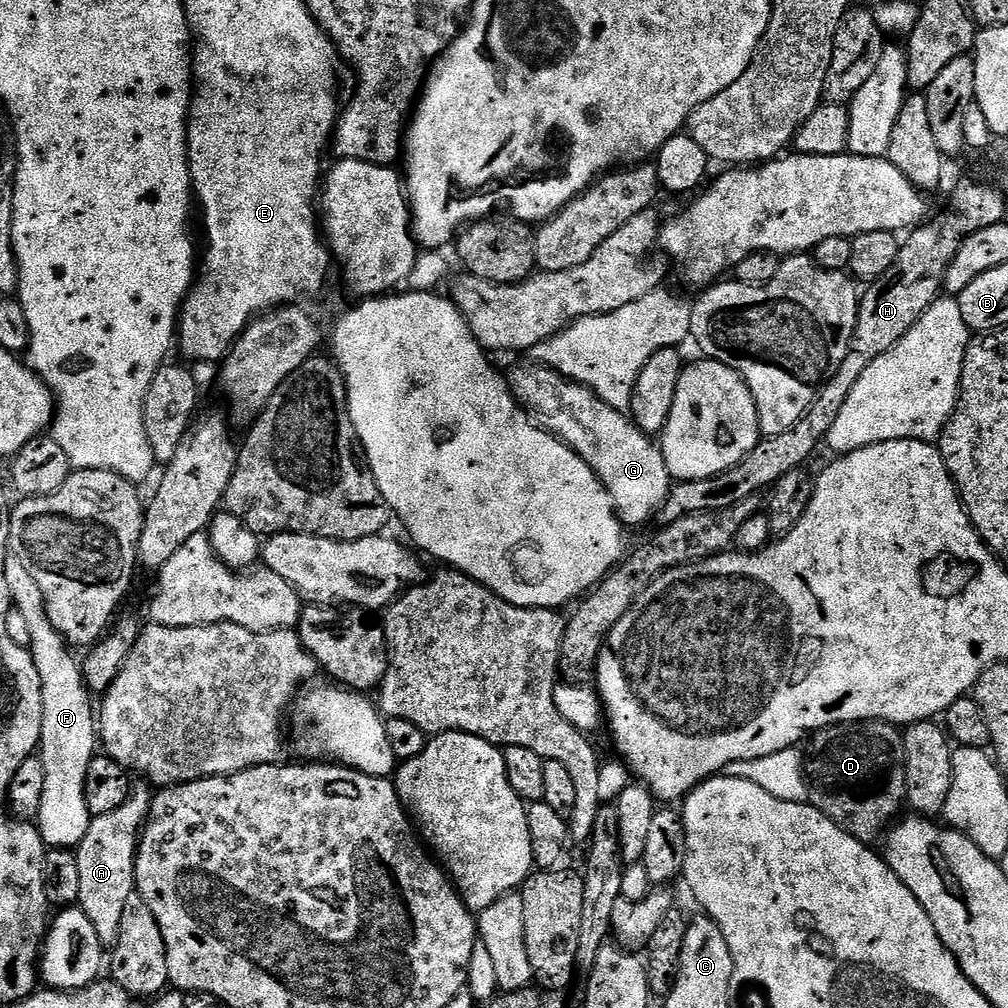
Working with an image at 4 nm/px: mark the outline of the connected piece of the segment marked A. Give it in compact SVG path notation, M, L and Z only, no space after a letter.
M140 782L137 788L135 785L118 810L92 817L86 838L82 838L74 850L80 875L78 907L86 914L86 918L90 918L94 934L98 934L101 944L105 946L115 945L118 930L122 926L122 909L126 906L126 898L130 898L130 894L136 891L136 848L140 845L140 833L148 818L152 797L153 793L147 783Z

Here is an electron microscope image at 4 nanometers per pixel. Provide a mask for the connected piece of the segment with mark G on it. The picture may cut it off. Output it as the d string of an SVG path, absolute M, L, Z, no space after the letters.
M527 362L507 377L517 404L535 423L558 437L594 470L610 494L621 524L644 524L666 502L674 483L664 461L661 445L632 423L625 413L612 408L586 386L574 383L543 364Z

